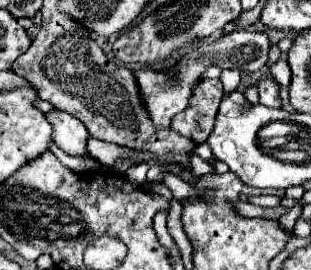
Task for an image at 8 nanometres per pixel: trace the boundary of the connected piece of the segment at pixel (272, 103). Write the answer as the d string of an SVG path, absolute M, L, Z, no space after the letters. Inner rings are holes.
M271 78L257 80L257 90L259 90L259 96L261 96L261 104L265 104L269 108L281 108L279 86Z

